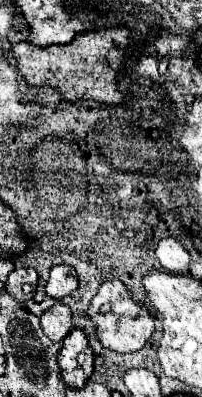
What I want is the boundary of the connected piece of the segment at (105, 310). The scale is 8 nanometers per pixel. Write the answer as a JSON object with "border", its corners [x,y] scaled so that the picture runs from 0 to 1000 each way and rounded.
{"border":[[[579,705],[520,710],[490,725],[490,736],[460,746],[441,776],[421,781],[421,791],[431,791],[431,801],[460,806],[480,851],[510,866],[510,877],[540,877],[540,882],[569,882],[599,892],[678,887],[688,877],[708,877],[767,826],[767,801],[728,781],[708,781],[678,761],[658,761],[619,715],[579,710]]]}

